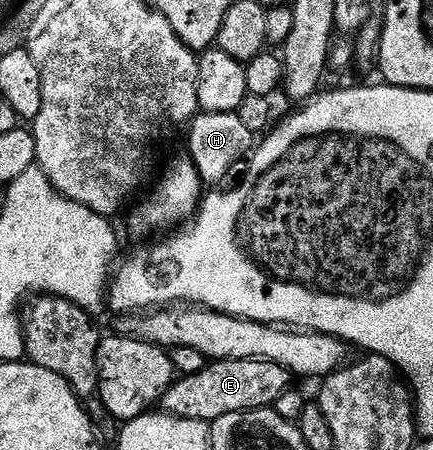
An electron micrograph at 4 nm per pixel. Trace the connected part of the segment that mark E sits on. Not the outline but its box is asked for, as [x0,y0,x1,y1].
[164,360,291,422]

